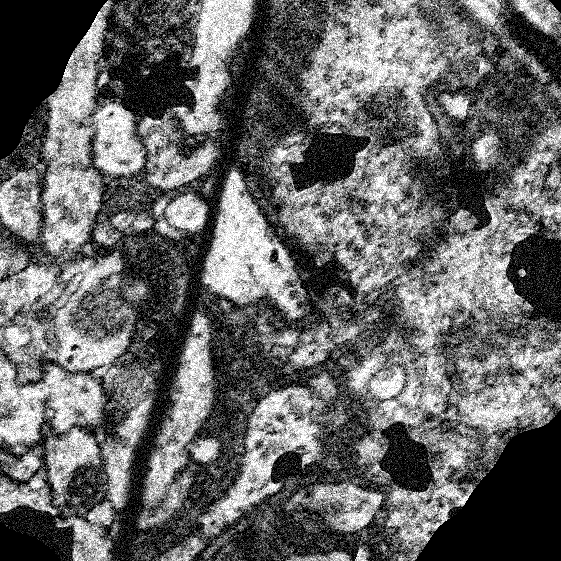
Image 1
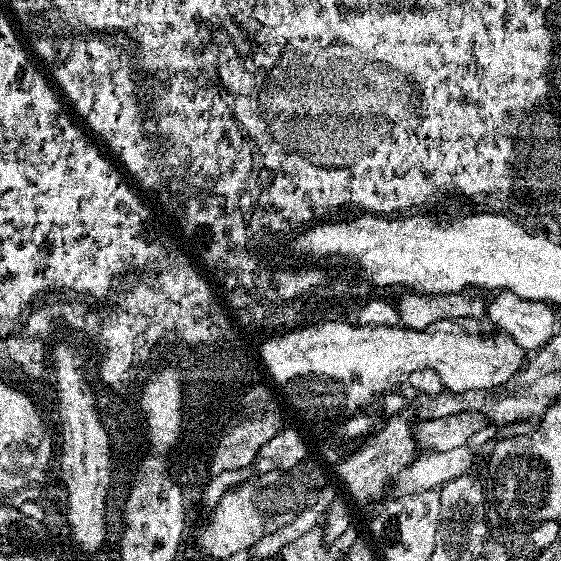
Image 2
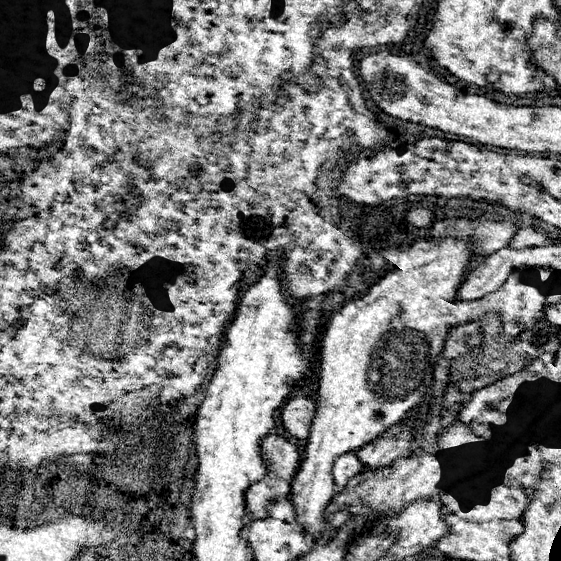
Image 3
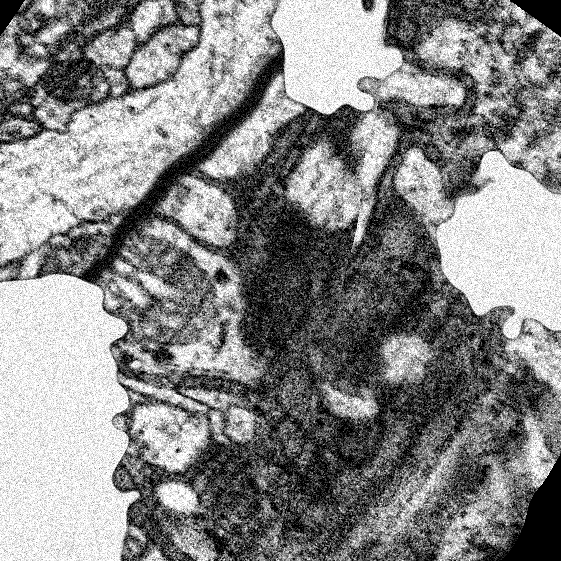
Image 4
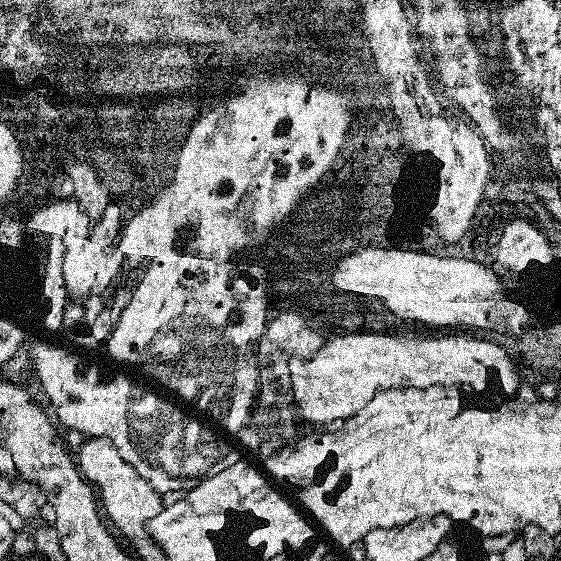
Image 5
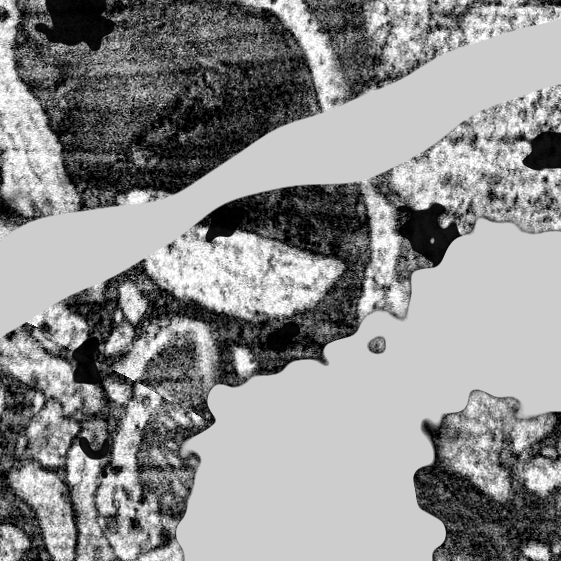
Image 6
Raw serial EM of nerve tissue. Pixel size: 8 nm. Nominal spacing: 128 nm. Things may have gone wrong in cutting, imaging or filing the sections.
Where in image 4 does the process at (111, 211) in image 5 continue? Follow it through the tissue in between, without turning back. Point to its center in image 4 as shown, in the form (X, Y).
(217, 398)

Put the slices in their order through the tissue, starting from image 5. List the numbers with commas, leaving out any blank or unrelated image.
5, 4, 6, 1, 3, 2

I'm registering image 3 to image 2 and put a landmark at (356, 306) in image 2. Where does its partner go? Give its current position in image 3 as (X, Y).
(303, 388)

